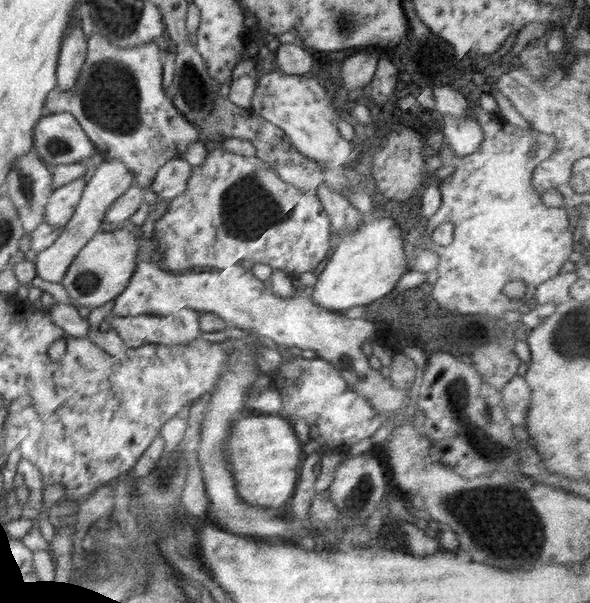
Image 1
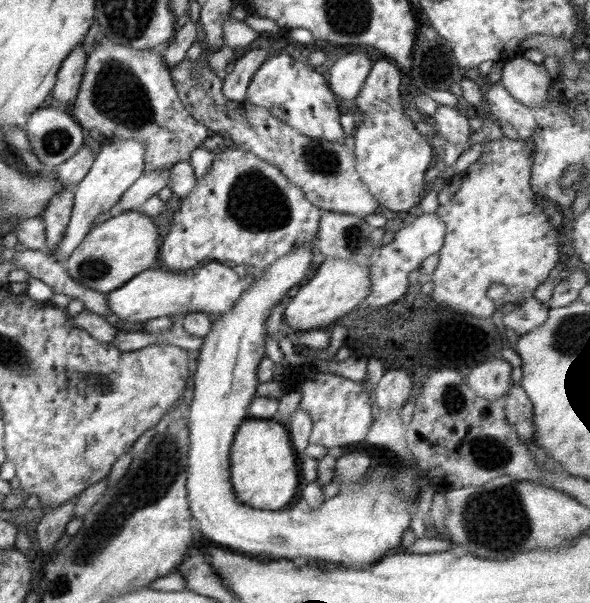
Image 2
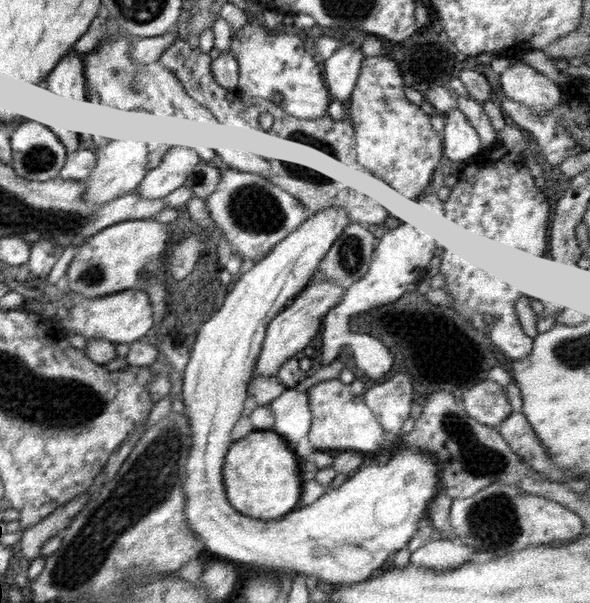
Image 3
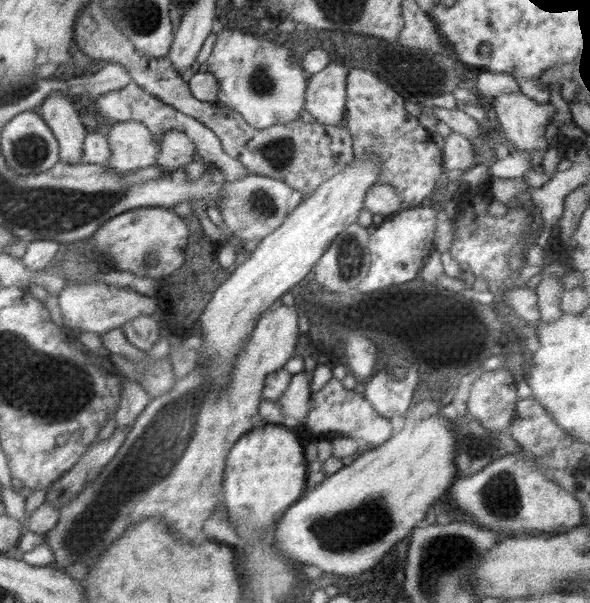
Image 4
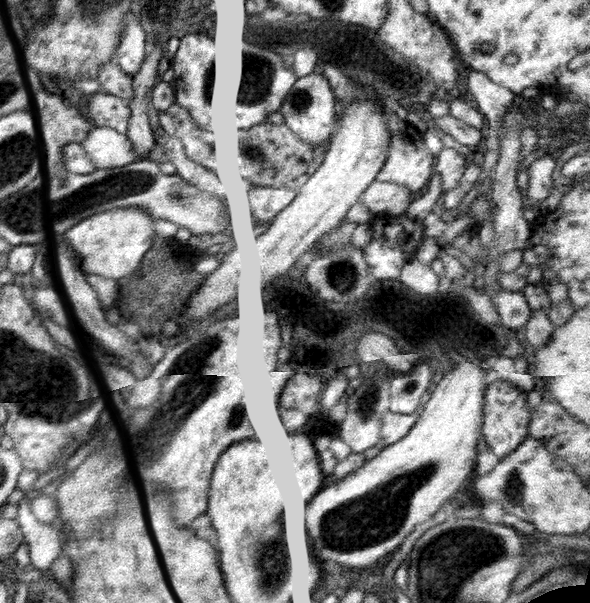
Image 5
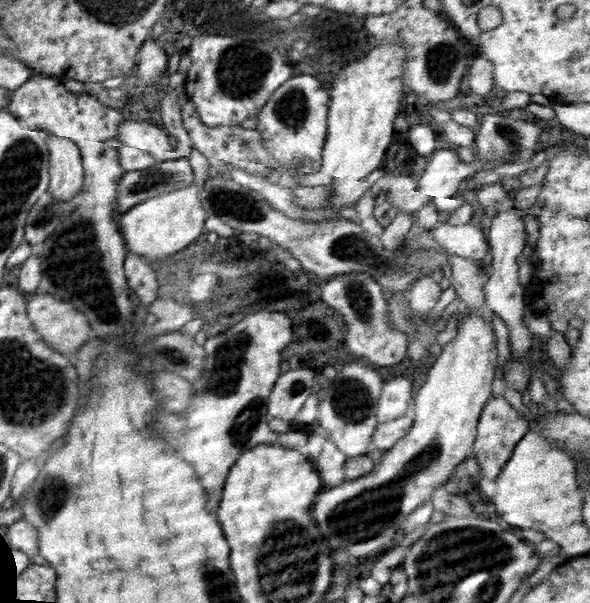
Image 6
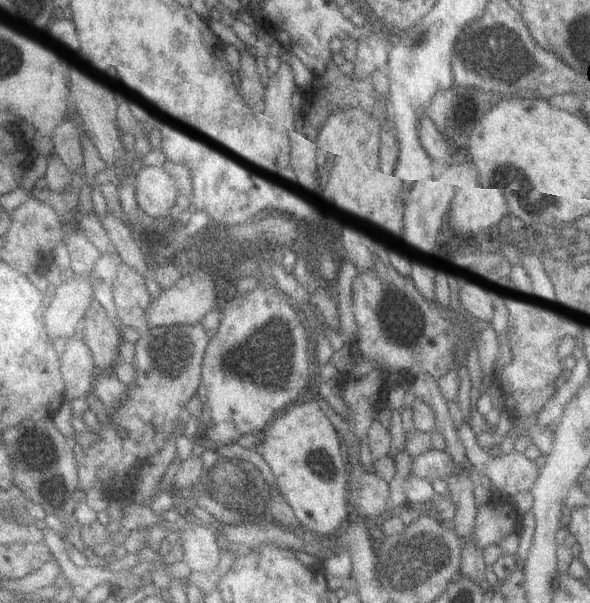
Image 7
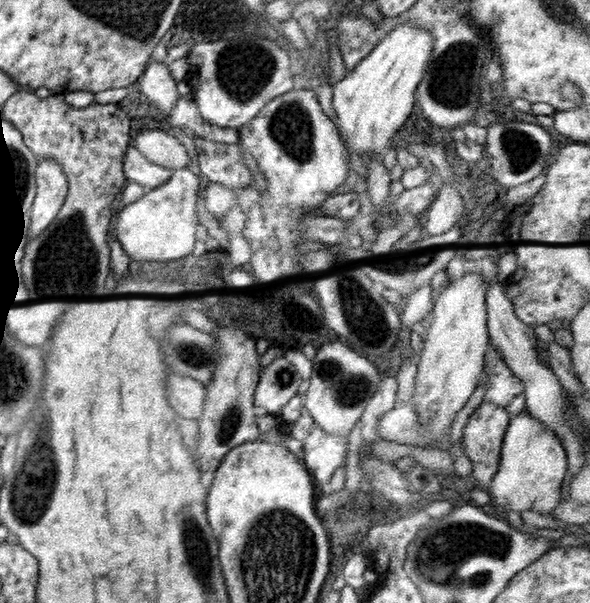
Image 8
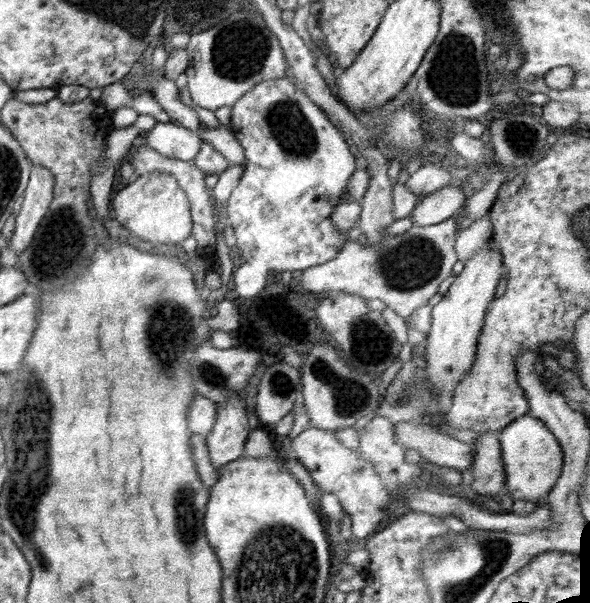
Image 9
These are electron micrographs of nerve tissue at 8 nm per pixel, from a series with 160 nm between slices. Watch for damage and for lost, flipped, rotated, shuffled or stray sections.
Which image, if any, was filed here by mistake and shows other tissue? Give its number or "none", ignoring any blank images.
7

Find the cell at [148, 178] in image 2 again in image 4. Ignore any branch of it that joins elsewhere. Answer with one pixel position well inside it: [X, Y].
[177, 151]

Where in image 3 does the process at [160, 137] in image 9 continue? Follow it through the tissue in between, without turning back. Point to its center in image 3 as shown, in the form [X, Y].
[122, 164]

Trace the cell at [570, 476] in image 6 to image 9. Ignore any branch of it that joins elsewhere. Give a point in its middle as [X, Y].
[533, 459]

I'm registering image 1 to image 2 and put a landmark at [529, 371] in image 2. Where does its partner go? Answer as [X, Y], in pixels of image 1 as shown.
[535, 365]

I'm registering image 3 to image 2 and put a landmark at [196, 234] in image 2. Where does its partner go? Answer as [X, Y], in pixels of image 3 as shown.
[193, 242]

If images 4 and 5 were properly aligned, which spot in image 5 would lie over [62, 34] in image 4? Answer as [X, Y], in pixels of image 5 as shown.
[36, 39]

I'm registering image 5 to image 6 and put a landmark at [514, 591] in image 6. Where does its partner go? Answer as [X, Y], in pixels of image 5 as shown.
[519, 589]

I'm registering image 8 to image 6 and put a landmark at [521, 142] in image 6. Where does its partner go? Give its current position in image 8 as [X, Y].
[530, 152]

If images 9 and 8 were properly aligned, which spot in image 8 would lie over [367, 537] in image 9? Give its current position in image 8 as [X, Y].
[366, 530]

